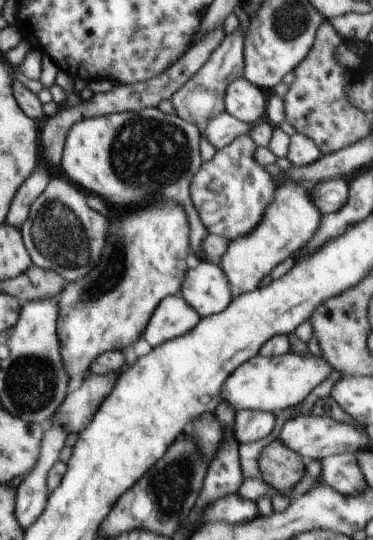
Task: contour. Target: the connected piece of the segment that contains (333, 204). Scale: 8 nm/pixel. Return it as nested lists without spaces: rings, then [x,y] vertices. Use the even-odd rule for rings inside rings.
[[[343,178],[328,179],[309,188],[309,196],[322,214],[340,210],[346,204],[348,195],[349,187]]]

